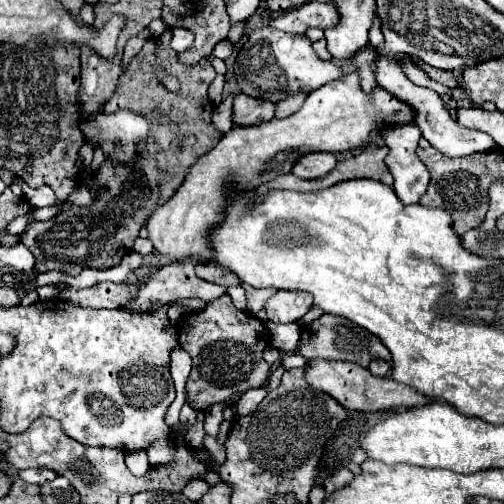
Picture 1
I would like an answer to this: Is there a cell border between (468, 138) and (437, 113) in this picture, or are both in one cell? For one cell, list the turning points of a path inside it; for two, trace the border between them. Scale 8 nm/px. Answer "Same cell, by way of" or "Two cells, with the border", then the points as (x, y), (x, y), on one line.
Same cell, by way of (459, 130)

